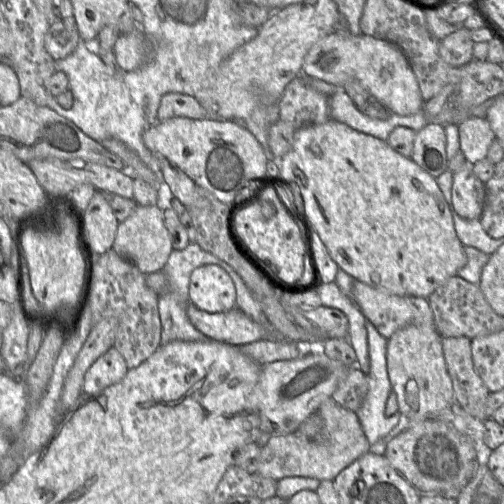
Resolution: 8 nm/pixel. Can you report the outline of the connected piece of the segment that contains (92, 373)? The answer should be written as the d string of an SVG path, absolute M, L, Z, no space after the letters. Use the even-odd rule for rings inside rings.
M111 347L100 356L85 374L83 394L94 395L105 388L120 382L127 374L128 368L123 356Z

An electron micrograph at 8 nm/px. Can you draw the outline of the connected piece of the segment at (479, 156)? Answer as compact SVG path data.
M468 117L458 124L460 150L466 162L474 164L484 160L490 145L496 139L486 118Z

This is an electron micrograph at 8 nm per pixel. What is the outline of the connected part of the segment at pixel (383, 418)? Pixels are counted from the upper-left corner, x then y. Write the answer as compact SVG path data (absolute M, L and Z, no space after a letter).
M367 320L366 328L368 335L368 355L370 362L370 369L369 372L366 374L368 391L360 408L357 411L355 411L355 413L359 419L360 425L369 444L372 445L379 439L386 436L398 424L401 413L397 411L395 414L389 417L385 414L386 403L389 394L392 391L392 387L387 372L386 361L388 339L381 336L377 329L373 326L373 324L371 324Z

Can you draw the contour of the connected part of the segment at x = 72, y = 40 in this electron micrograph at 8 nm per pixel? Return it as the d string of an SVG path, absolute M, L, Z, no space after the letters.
M74 17L57 20L51 24L45 37L44 46L56 61L73 53L80 40Z

